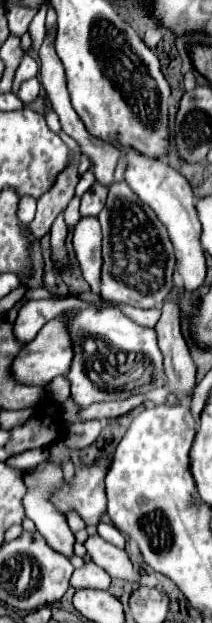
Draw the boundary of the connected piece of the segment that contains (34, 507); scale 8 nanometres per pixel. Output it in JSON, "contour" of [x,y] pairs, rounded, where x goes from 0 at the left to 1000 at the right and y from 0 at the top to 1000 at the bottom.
{"contour":[[[217,738],[208,745],[189,745],[179,751],[151,751],[151,758],[123,764],[132,793],[113,796],[104,809],[113,809],[123,828],[132,828],[132,831],[170,841],[179,854],[217,864],[226,876],[236,876],[236,880],[255,880],[264,886],[283,886],[283,889],[302,889],[302,892],[321,892],[321,896],[330,896],[330,892],[349,889],[349,870],[358,870],[358,867],[349,867],[349,857],[330,854],[311,831],[302,831],[302,828],[283,828],[283,822],[264,822],[255,809],[226,803],[255,790],[274,790],[274,787],[283,787],[292,770],[302,770],[302,764],[292,764],[283,748],[274,748],[274,745],[255,745],[255,742],[236,742],[236,738]]]}

